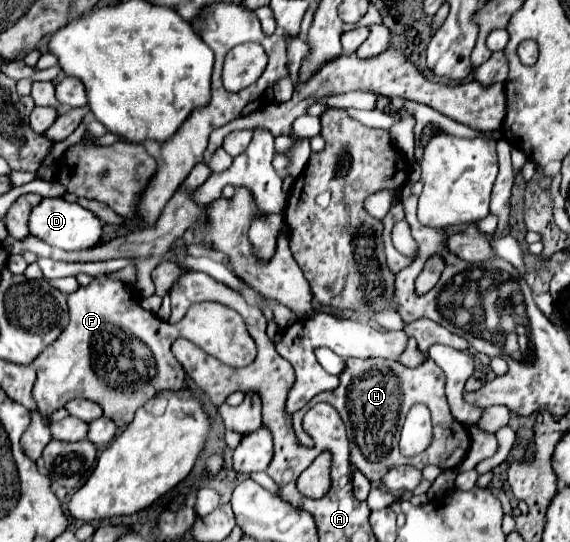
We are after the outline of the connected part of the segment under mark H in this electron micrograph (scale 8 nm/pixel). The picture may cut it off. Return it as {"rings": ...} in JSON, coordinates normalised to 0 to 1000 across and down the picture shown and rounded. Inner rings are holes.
{"rings":[[[614,662],[614,673],[607,673],[604,688],[596,692],[596,714],[589,721],[572,721],[547,732],[537,755],[568,740],[600,766],[600,777],[614,795],[614,854],[653,891],[663,891],[688,862],[698,858],[723,858],[730,865],[744,865],[747,858],[793,865],[807,858],[811,843],[821,832],[825,806],[789,762],[779,707],[779,685],[758,662],[747,662],[733,677],[705,677],[698,666],[681,662]],[[726,744],[751,747],[758,762],[758,828],[740,839],[709,843],[698,832],[702,788],[709,780],[709,766]],[[800,828],[807,828],[807,836],[800,836]]]}

